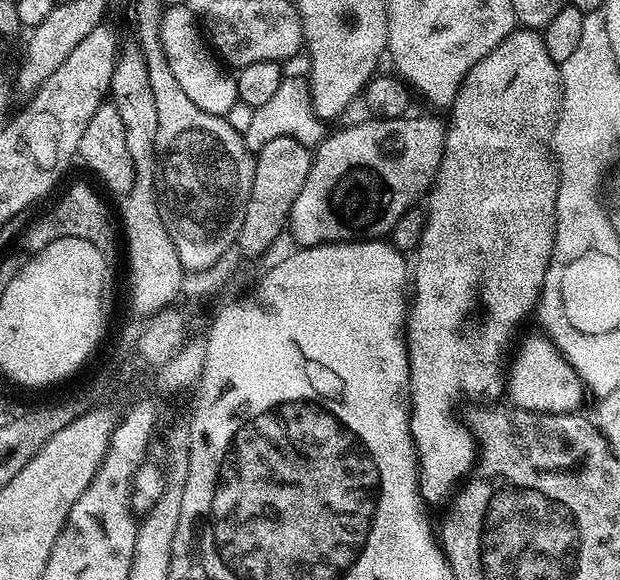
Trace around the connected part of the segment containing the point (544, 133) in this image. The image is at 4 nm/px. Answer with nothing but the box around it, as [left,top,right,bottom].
[404,27,561,502]

